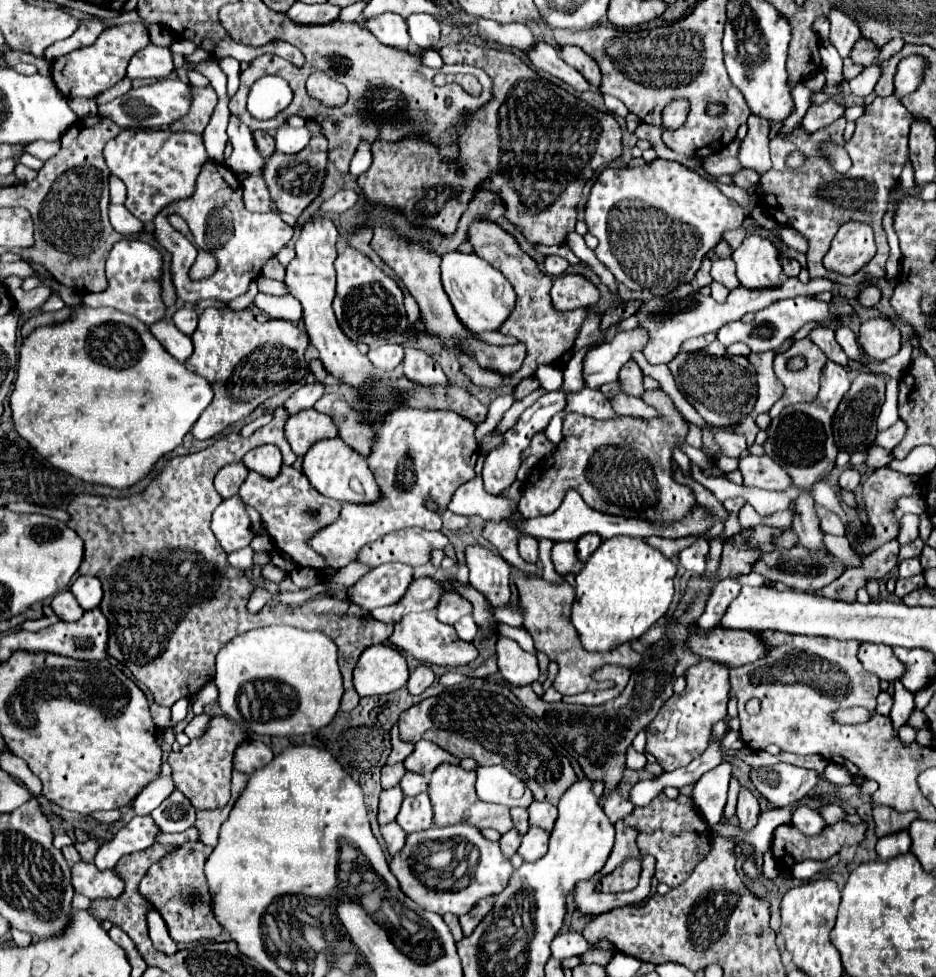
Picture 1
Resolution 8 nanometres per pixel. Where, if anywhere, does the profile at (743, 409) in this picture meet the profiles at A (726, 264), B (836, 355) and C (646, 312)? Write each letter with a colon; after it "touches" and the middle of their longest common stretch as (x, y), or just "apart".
A: apart
B: apart
C: touches (674, 357)

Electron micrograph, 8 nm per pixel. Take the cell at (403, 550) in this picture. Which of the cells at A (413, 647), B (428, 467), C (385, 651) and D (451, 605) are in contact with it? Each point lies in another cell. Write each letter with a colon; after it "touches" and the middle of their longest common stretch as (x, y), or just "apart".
A: apart
B: touches (394, 531)
C: apart
D: apart

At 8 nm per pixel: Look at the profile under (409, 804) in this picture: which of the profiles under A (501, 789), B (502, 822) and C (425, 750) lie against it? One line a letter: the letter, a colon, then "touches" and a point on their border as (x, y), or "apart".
A: apart
B: touches (431, 805)
C: apart

